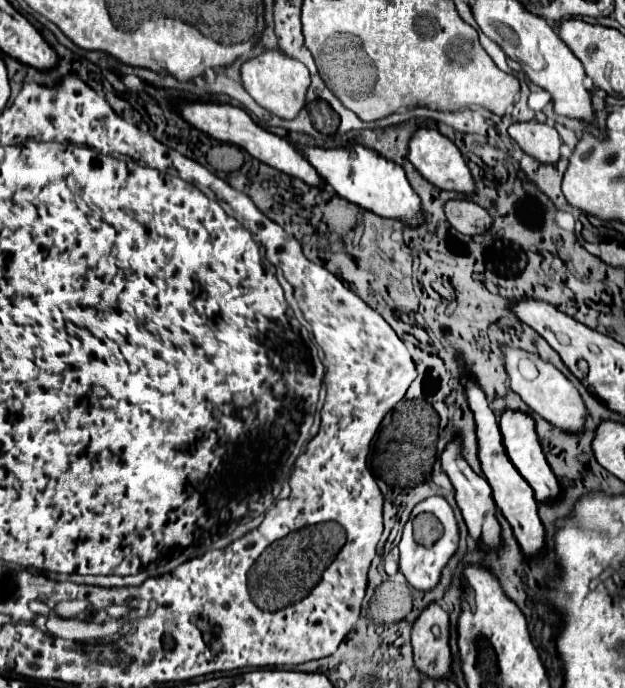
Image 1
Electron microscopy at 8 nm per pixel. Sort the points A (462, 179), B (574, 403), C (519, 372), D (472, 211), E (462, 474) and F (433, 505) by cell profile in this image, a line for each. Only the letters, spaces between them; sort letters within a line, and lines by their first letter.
A
B C
D
E
F

